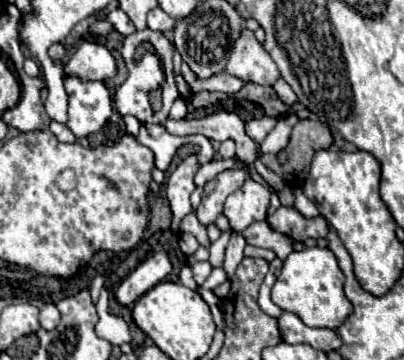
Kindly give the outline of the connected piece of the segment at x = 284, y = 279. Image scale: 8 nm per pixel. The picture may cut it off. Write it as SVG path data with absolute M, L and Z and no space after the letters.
M304 248L292 252L282 266L280 276L272 286L272 302L282 310L294 312L306 326L338 328L352 312L350 300L344 296L344 274L338 268L336 256L328 248Z

